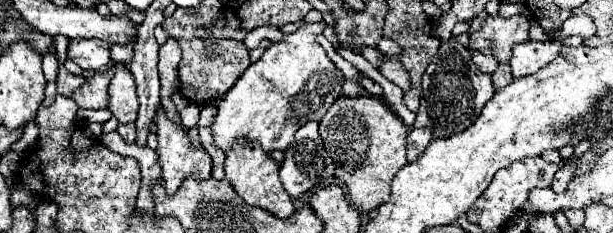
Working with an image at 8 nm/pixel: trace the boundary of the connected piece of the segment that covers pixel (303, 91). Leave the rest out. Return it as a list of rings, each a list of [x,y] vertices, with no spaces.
[[[323,21],[301,25],[295,33],[287,35],[285,41],[265,49],[261,59],[247,67],[233,89],[229,89],[217,105],[217,115],[211,123],[215,147],[227,153],[237,139],[257,139],[265,153],[287,151],[295,143],[295,131],[299,127],[323,119],[331,103],[339,97],[345,81],[343,73],[315,39],[323,29]]]

